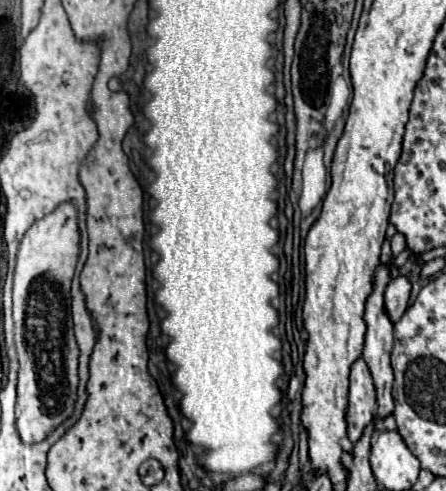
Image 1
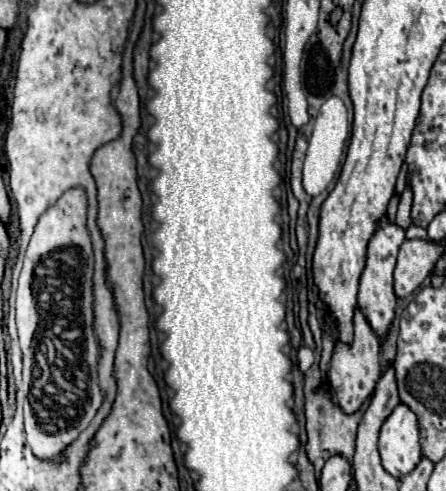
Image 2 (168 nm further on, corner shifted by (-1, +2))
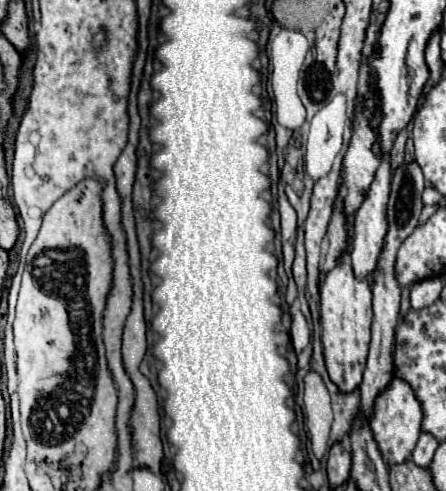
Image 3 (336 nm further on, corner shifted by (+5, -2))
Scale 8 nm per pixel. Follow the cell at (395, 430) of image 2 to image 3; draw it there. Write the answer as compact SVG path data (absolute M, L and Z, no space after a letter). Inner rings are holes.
M392 379L388 389L378 395L374 415L370 419L370 429L374 433L374 441L378 443L378 449L390 467L404 463L412 455L412 451L418 443L418 437L420 437L420 423L422 423L420 403L414 397L410 385L406 385L400 379Z

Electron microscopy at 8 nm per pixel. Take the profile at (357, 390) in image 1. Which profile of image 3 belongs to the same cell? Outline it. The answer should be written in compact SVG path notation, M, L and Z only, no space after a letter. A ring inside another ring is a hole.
M350 263L336 265L324 279L320 289L320 325L324 361L332 383L342 393L352 393L362 383L366 369L366 357L370 347L370 323L372 323L372 291L368 281L358 281Z

